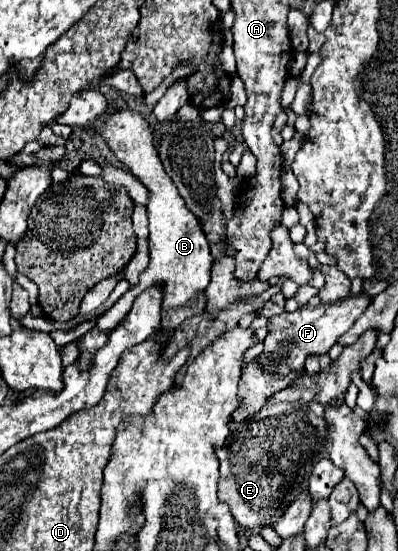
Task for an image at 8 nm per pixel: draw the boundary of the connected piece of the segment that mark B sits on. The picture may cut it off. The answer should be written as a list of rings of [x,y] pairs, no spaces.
[[[126,108],[122,112],[108,116],[102,136],[108,142],[110,150],[116,154],[116,160],[120,160],[124,166],[128,166],[130,172],[134,176],[138,176],[150,190],[150,200],[146,206],[148,220],[150,220],[150,238],[148,238],[150,264],[140,274],[138,286],[126,291],[97,320],[94,330],[98,331],[113,329],[128,313],[136,296],[156,282],[164,284],[164,310],[178,310],[178,308],[194,302],[198,298],[198,294],[202,294],[206,290],[206,286],[210,284],[210,266],[214,262],[210,256],[210,244],[208,244],[202,228],[198,226],[198,220],[186,208],[186,202],[182,202],[176,186],[170,182],[170,176],[162,168],[158,150],[154,148],[154,142],[152,142],[152,132],[148,128],[148,122],[138,112]]]

